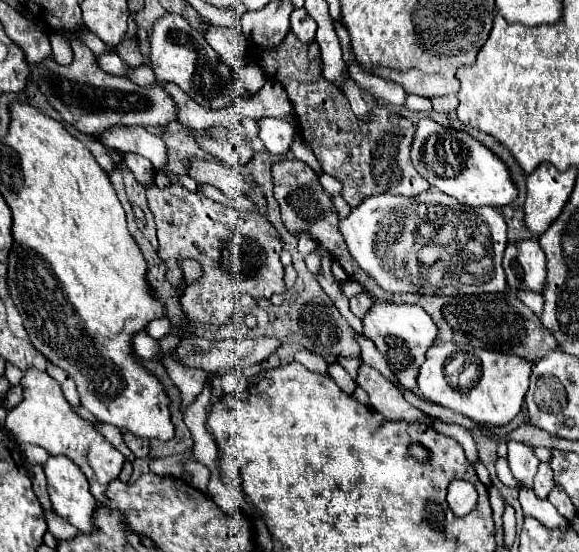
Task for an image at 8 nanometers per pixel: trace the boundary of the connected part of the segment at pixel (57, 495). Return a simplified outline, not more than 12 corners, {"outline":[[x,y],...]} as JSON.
{"outline":[[57,455],[43,465],[53,511],[95,531],[97,501],[85,475]]}

